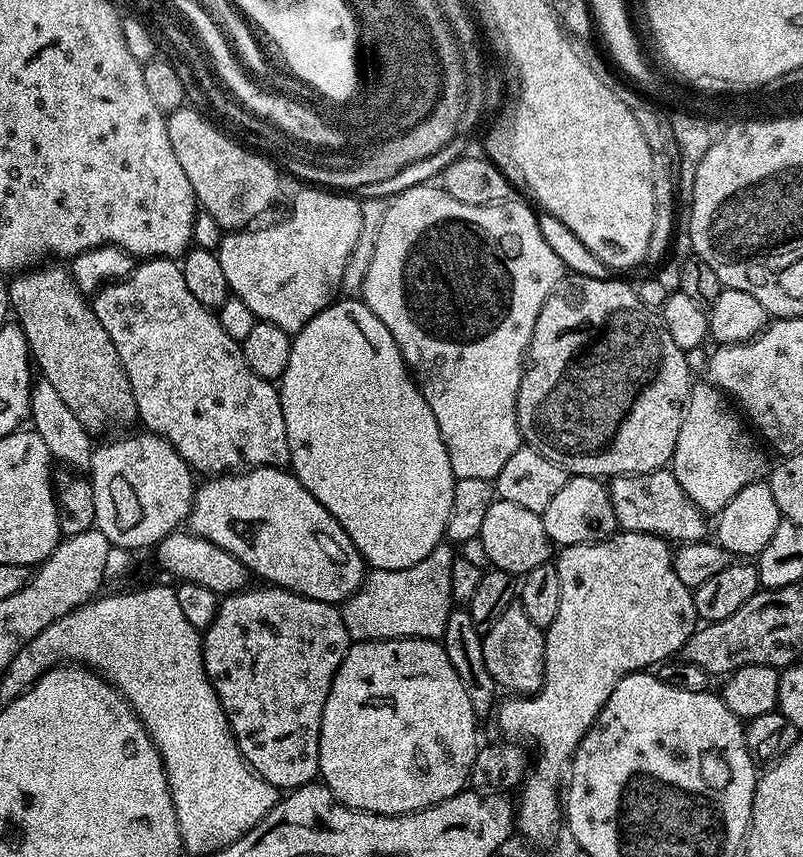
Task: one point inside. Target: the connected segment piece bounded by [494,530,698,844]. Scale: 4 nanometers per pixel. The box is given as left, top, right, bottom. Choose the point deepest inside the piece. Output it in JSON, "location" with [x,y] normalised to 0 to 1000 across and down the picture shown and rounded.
{"location":[776,709]}

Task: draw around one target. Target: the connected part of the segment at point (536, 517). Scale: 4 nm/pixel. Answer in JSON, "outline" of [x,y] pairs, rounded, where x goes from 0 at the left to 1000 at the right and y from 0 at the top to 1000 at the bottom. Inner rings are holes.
{"outline":[[[621,581],[613,585],[610,595],[605,595],[595,635],[603,638],[603,649],[614,664],[639,670],[665,665],[665,660],[684,657],[690,649],[690,636],[680,623],[676,601]]]}

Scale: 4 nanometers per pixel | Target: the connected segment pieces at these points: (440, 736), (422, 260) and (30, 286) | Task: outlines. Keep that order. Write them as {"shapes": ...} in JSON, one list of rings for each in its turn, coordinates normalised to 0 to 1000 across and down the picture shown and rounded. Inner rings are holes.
{"shapes":[[[[542,746],[463,747],[440,750],[435,755],[431,768],[426,768],[426,777],[421,777],[416,786],[411,810],[406,810],[406,824],[401,828],[399,848],[397,909],[403,918],[418,928],[425,938],[431,939],[432,943],[445,943],[447,947],[465,947],[472,952],[504,952],[508,947],[534,943],[579,923],[588,904],[588,890],[595,872],[593,845],[595,845],[595,837],[585,824],[585,814],[580,814],[575,791],[565,786],[565,777],[560,777],[560,768],[555,768],[552,750]]],[[[534,212],[518,216],[514,219],[487,230],[483,244],[481,245],[481,254],[476,254],[476,264],[471,268],[471,282],[466,287],[466,301],[461,306],[461,316],[456,319],[456,329],[451,337],[451,349],[461,362],[466,362],[466,366],[471,366],[471,371],[476,371],[476,380],[481,380],[481,385],[486,385],[486,390],[491,394],[491,399],[496,404],[501,418],[508,425],[508,433],[513,435],[518,447],[523,449],[523,459],[528,461],[531,469],[535,469],[535,478],[540,478],[540,488],[545,488],[545,502],[553,512],[555,530],[560,530],[560,544],[569,560],[574,560],[575,558],[600,558],[601,560],[616,561],[619,553],[625,548],[625,544],[630,544],[630,539],[635,536],[635,530],[640,530],[640,525],[645,525],[650,520],[650,510],[648,506],[648,498],[645,497],[645,483],[643,482],[643,470],[645,469],[645,450],[648,449],[648,442],[653,435],[658,401],[663,398],[665,376],[670,376],[670,366],[675,362],[680,348],[694,334],[696,334],[697,328],[701,327],[705,321],[705,314],[701,306],[696,303],[695,298],[690,296],[690,294],[685,292],[685,287],[680,285],[680,279],[676,278],[675,271],[671,267],[669,253],[667,247],[663,249],[655,239],[646,238],[643,231],[634,231],[629,233],[626,238],[585,240],[580,236],[570,236],[570,231],[560,231],[560,226],[554,224],[552,218]]],[[[70,306],[61,308],[61,313],[46,312],[16,321],[10,329],[15,364],[32,390],[49,438],[72,455],[73,463],[113,506],[127,503],[130,495],[168,491],[167,460],[137,390],[115,365],[115,356],[90,327],[88,316],[73,313]]]]}

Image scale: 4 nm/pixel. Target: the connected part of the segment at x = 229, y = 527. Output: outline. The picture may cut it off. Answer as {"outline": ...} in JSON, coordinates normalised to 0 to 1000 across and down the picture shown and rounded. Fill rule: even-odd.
{"outline":[[[311,546],[291,552],[275,553],[253,561],[255,565],[243,571],[239,580],[239,594],[232,611],[243,625],[286,642],[296,656],[309,662],[315,673],[325,672],[325,678],[335,683],[355,686],[359,691],[370,691],[374,695],[391,698],[423,707],[446,690],[456,673],[456,659],[441,632],[426,618],[423,610],[371,562],[362,550],[354,546]]]}

